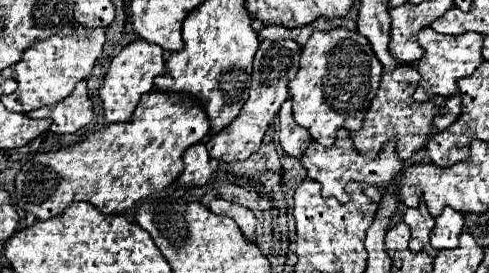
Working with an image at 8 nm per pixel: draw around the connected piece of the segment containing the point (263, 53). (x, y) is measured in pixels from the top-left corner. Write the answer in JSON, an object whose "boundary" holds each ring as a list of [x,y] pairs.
{"boundary":[[[278,39],[278,41],[262,41],[256,57],[254,57],[254,71],[252,71],[252,83],[250,83],[250,97],[244,103],[240,115],[226,125],[226,129],[212,133],[206,139],[206,149],[210,157],[218,161],[240,161],[248,159],[252,153],[260,149],[262,137],[270,125],[270,119],[280,111],[282,103],[288,99],[288,83],[296,77],[298,71],[298,59],[300,59],[300,47],[292,39]]]}

